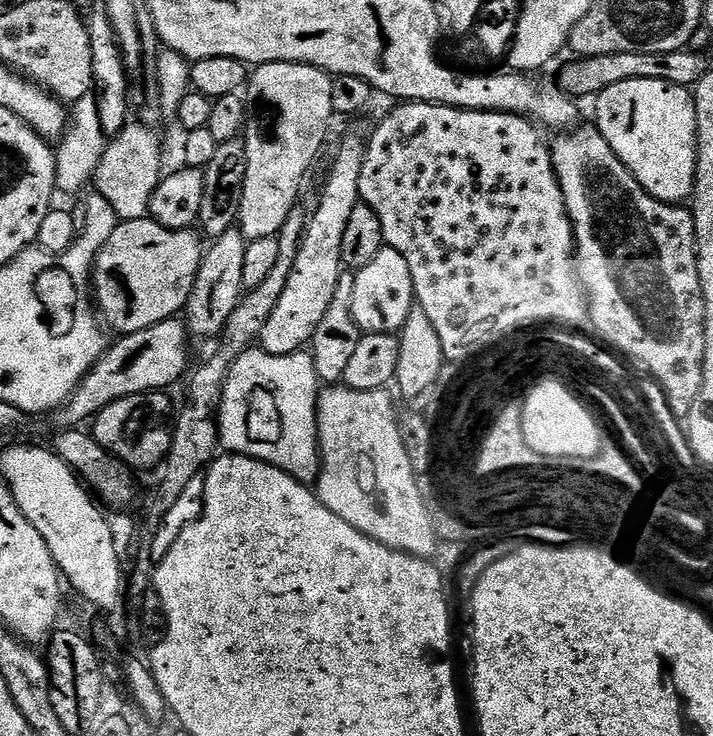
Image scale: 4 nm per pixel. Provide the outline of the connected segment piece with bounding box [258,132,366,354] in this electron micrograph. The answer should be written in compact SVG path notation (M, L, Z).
M352 132L341 142L332 160L332 169L320 192L320 201L307 217L304 236L300 239L294 270L286 282L286 290L282 290L282 298L278 298L274 314L266 318L260 331L259 347L270 354L292 354L307 349L311 345L314 330L318 330L318 322L322 322L330 302L334 302L334 290L338 290L344 268L342 237L346 235L351 211L356 204L361 203L360 179L365 147L365 137Z

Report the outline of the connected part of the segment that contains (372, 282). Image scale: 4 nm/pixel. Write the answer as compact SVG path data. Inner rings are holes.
M385 246L376 255L374 262L370 262L370 266L359 269L355 277L352 317L361 333L399 333L410 310L414 307L410 266L406 266L406 258L402 258L398 250Z

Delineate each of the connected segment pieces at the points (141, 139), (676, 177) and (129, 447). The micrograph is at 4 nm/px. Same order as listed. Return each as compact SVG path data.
M130 122L106 145L94 175L97 195L113 206L119 221L134 221L147 217L150 198L162 179L162 142L144 124Z
M634 78L618 82L595 97L596 120L602 138L610 142L614 154L634 174L634 178L655 200L679 205L692 195L696 181L696 102L687 87L654 78Z
M159 391L143 392L110 402L91 421L92 437L129 468L155 469L164 460L172 441L174 404L172 408L171 402L164 396L167 395Z

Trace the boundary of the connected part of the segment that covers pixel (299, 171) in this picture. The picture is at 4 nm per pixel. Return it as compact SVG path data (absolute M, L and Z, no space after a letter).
M294 62L262 64L249 75L246 81L248 119L242 133L246 150L246 182L242 186L238 221L240 233L245 240L276 236L282 230L286 218L290 218L290 214L301 203L300 191L304 188L304 179L324 146L328 123L334 120L330 98L332 81L333 77L320 68Z

